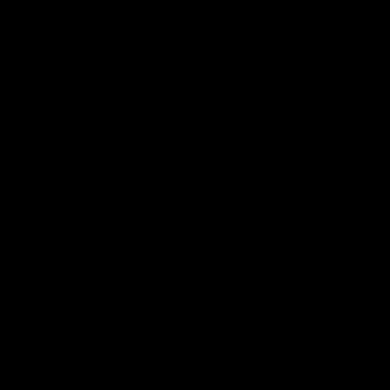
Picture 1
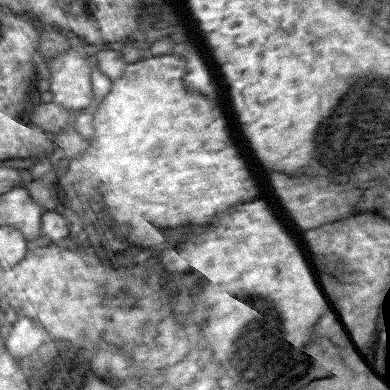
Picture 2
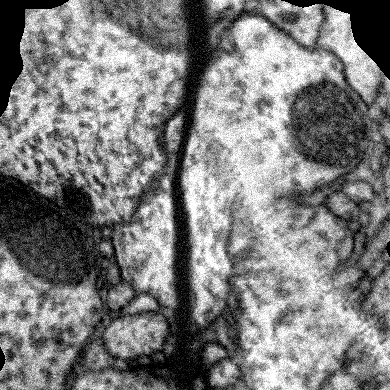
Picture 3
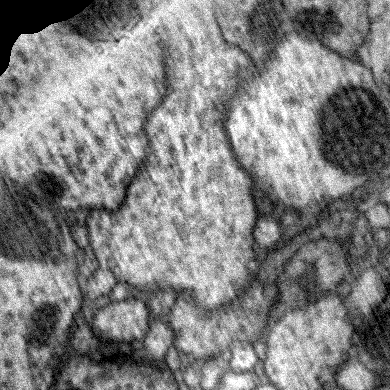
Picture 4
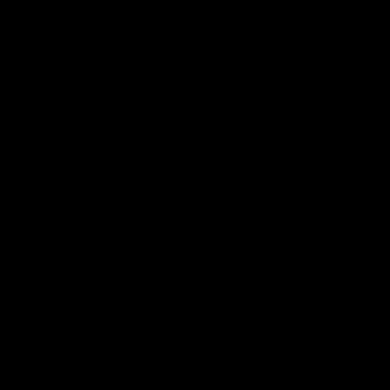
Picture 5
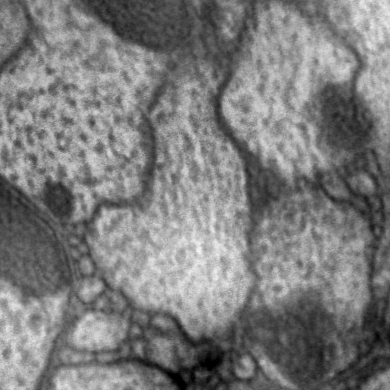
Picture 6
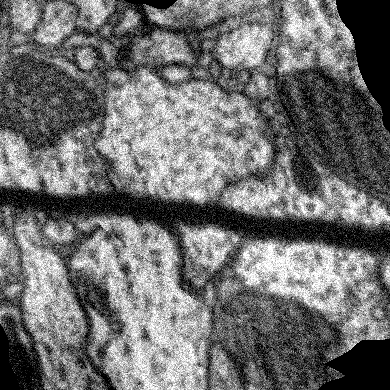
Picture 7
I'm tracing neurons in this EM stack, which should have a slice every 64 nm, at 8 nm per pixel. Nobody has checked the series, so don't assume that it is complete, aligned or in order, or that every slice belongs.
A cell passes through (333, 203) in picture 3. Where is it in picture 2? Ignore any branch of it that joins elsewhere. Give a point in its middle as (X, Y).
(181, 374)

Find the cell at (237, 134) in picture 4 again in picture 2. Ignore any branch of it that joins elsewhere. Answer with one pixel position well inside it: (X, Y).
(252, 287)

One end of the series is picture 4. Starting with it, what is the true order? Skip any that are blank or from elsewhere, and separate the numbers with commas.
4, 2, 3, 6, 7

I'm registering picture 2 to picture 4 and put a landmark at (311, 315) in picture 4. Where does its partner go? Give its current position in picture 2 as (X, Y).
(89, 298)

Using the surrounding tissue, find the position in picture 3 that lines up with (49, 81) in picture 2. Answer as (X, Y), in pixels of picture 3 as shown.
(140, 356)

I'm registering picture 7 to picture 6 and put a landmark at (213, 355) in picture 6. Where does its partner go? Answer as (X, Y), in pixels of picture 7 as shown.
(121, 61)

